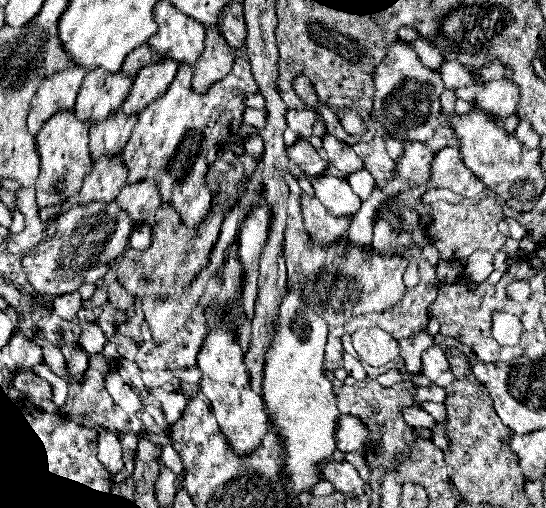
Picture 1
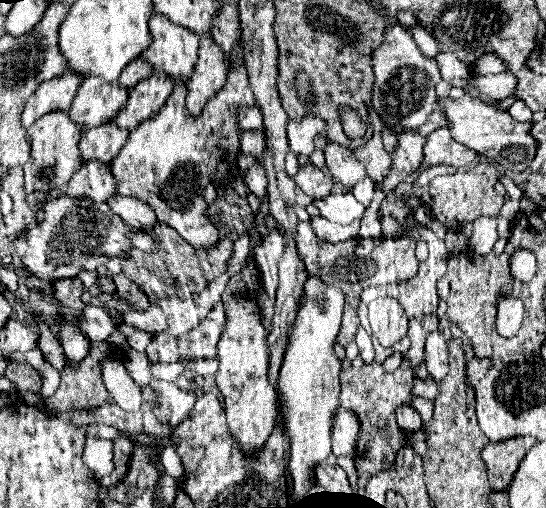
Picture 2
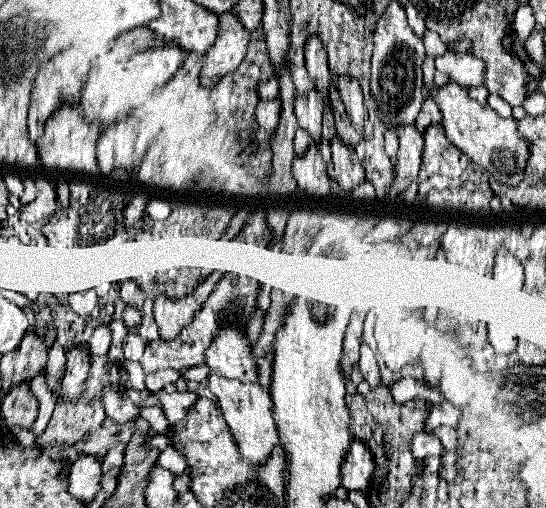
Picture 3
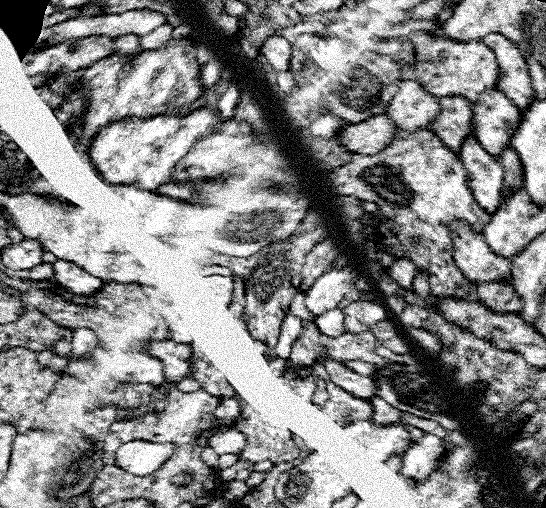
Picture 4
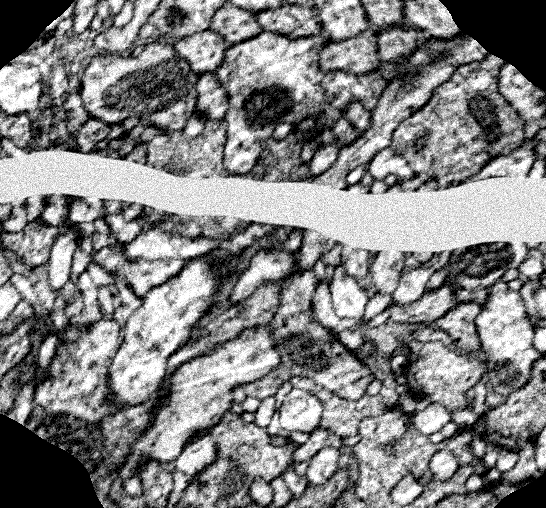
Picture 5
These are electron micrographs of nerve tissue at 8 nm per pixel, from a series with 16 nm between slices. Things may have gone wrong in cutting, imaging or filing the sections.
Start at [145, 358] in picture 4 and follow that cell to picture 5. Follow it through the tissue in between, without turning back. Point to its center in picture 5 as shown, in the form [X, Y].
[323, 465]

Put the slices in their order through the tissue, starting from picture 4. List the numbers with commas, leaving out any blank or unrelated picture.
4, 3, 1, 2, 5

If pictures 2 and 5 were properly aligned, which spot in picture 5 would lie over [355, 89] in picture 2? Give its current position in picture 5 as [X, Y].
[455, 171]

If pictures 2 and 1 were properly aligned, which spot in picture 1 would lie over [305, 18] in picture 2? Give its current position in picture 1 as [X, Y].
[306, 32]

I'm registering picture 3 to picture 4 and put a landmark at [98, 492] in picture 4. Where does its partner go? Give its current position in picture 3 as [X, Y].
[545, 356]

